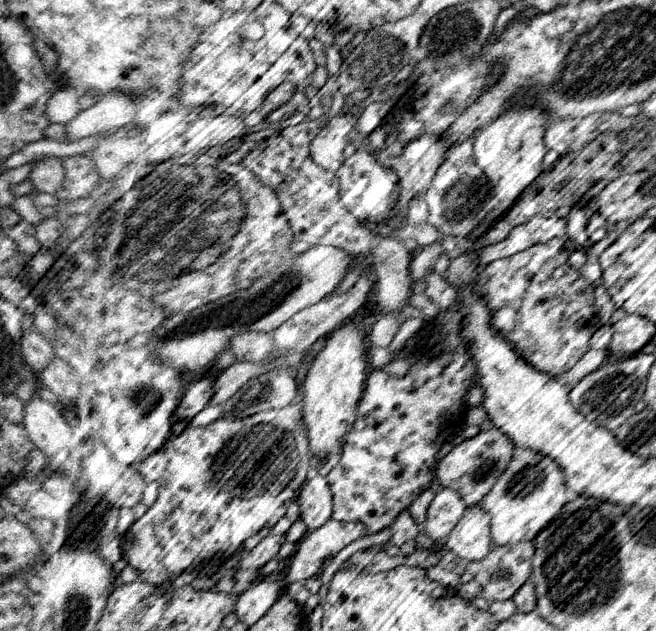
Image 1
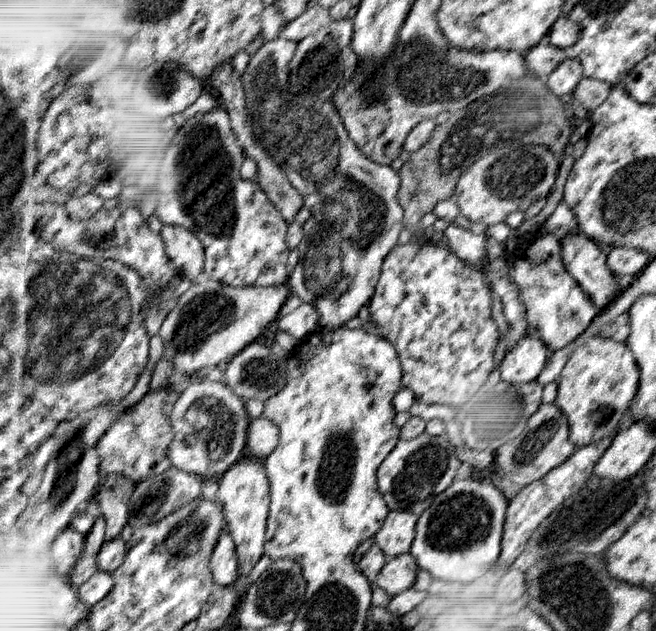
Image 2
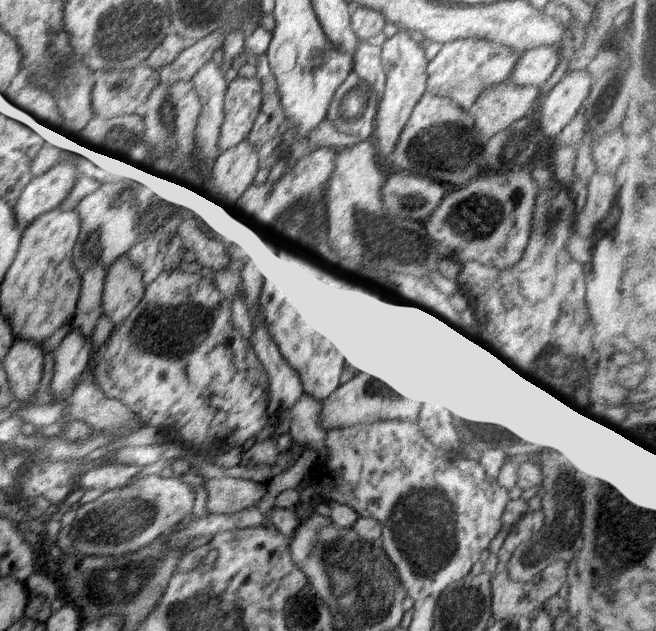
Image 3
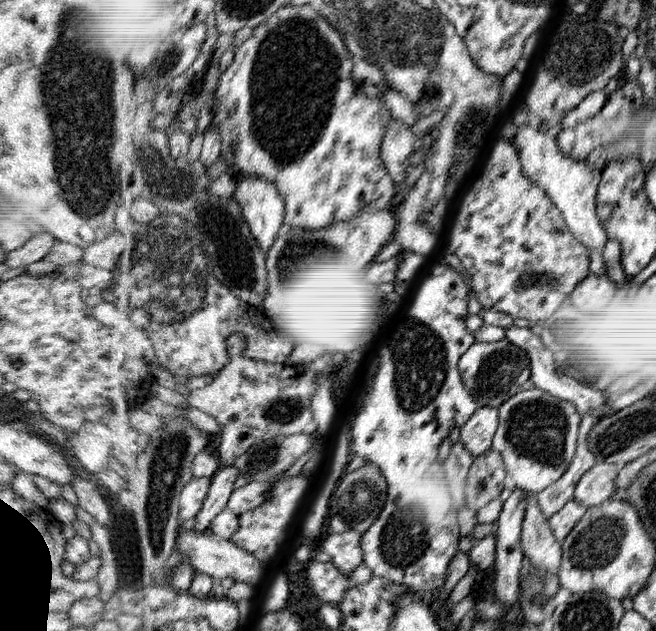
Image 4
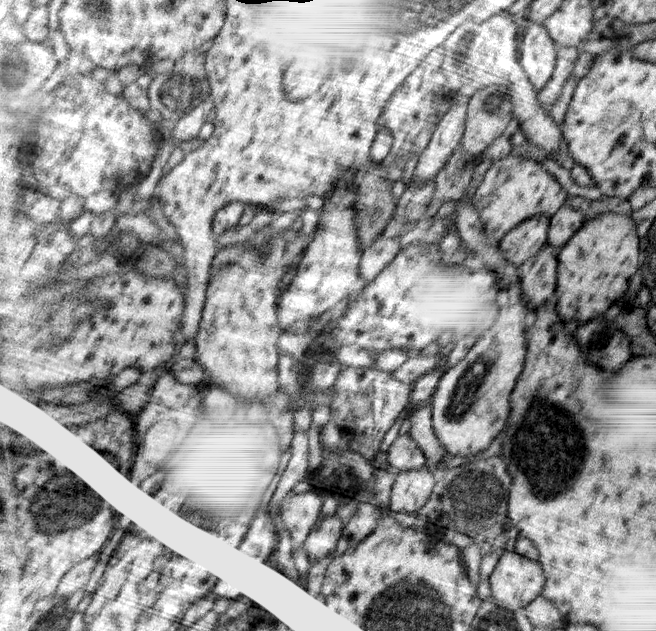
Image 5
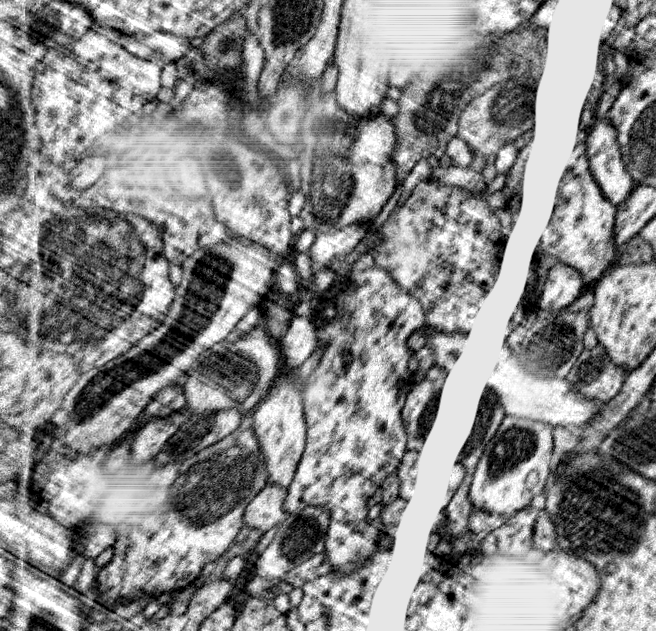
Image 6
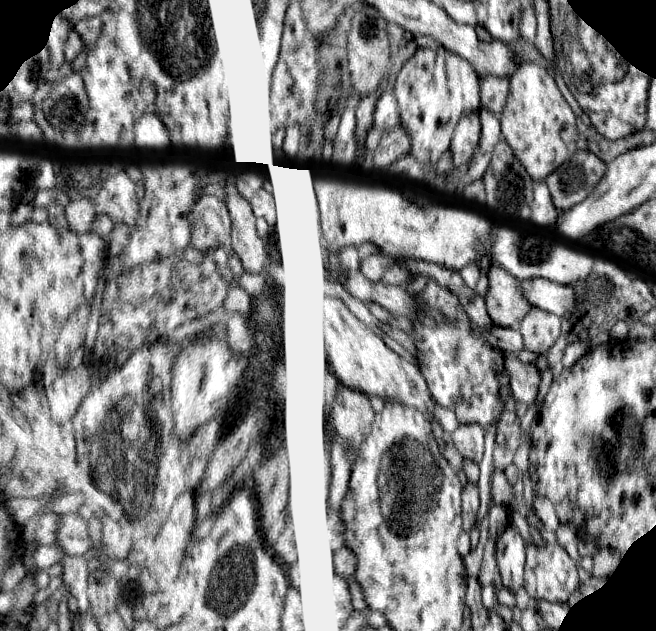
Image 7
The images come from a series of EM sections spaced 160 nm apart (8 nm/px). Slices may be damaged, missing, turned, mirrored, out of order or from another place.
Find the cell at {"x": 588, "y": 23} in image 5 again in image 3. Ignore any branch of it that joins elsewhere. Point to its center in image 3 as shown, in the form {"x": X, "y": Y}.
{"x": 63, "y": 624}

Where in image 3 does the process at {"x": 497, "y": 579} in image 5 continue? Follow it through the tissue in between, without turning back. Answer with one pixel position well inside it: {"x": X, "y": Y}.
{"x": 113, "y": 19}

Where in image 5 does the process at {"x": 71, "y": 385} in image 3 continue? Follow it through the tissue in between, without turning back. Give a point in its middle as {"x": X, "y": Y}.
{"x": 513, "y": 190}

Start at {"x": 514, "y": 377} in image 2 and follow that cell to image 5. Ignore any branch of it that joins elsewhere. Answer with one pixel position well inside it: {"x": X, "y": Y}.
{"x": 523, "y": 243}

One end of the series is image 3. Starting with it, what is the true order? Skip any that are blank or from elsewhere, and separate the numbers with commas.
3, 4, 2, 6, 1, 7, 5

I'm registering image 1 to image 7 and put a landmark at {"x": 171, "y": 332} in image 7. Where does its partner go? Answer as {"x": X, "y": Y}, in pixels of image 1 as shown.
{"x": 284, "y": 209}

